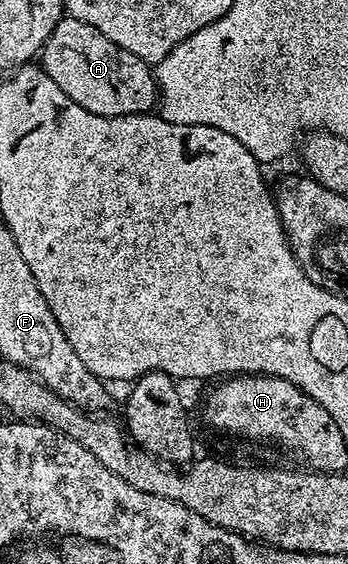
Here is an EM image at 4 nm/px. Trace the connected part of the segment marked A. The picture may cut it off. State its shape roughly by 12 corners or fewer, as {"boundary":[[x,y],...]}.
{"boundary":[[62,17],[39,66],[75,105],[144,115],[154,68]]}

